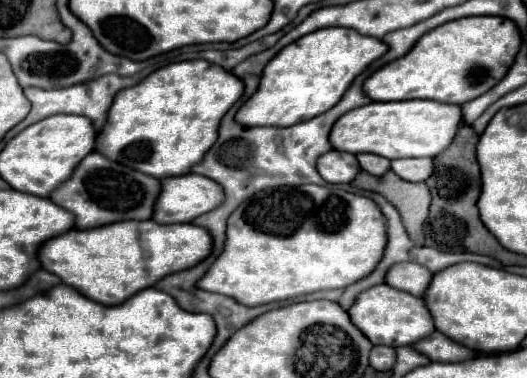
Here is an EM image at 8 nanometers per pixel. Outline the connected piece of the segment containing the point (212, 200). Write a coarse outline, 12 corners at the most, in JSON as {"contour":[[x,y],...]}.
{"contour":[[207,176],[161,178],[153,220],[191,222],[219,206]]}

